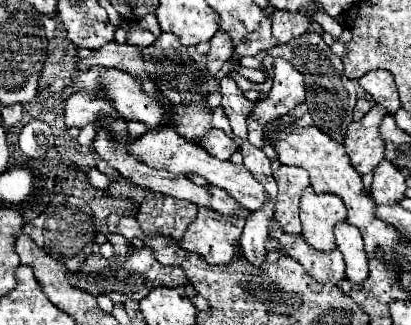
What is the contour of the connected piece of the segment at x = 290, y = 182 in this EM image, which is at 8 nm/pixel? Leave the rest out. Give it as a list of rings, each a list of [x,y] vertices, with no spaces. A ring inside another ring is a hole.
[[[281,166],[279,168],[279,204],[275,204],[275,218],[285,232],[301,234],[299,222],[299,200],[303,190],[309,186],[309,176],[303,168]]]

